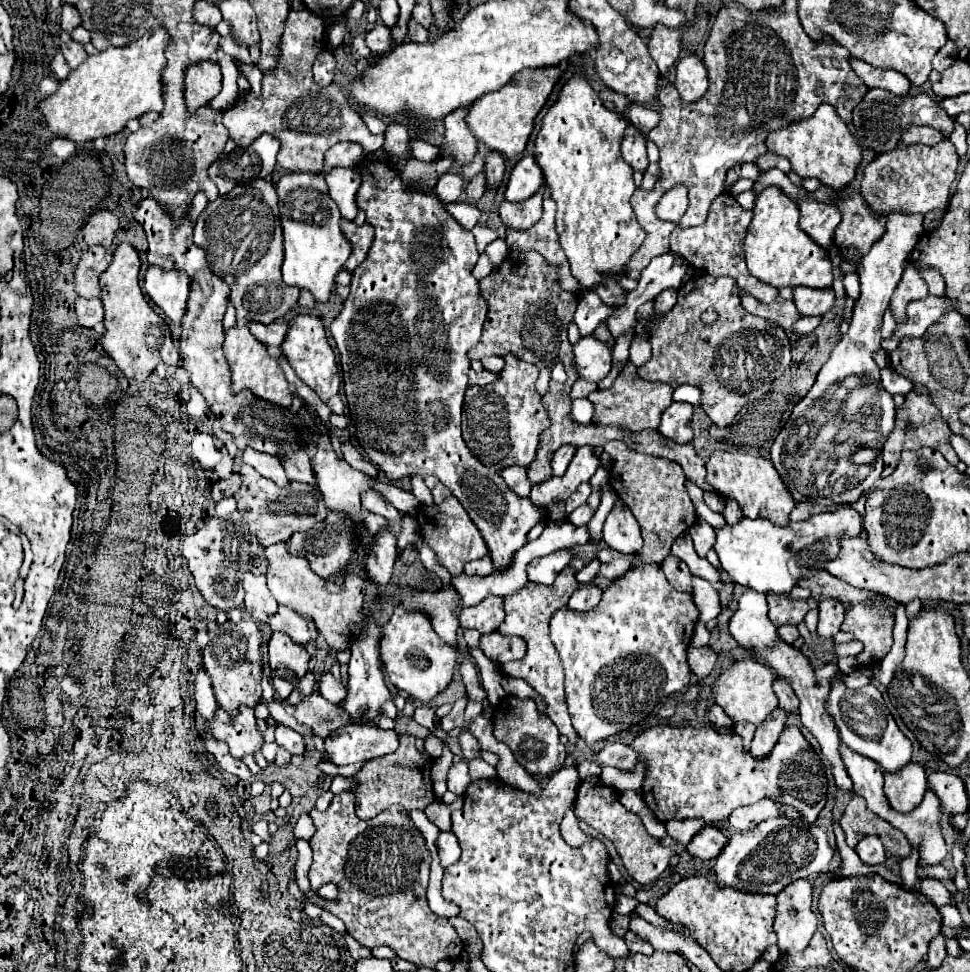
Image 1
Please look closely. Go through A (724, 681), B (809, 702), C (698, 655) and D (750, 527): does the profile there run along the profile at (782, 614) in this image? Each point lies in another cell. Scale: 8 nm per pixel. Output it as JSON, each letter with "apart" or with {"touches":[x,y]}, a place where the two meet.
{"A":"apart","B":{"touches":[768,612]},"C":"apart","D":{"touches":[776,593]}}

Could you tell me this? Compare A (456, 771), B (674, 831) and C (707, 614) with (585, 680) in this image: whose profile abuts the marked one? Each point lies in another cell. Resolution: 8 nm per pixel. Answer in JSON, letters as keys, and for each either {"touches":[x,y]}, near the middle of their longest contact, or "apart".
{"A":"apart","B":"apart","C":{"touches":[695,607]}}

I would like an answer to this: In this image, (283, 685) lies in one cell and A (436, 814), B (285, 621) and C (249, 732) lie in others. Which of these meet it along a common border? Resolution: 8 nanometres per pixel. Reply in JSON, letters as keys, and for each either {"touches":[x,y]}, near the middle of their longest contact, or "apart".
{"A":"apart","B":{"touches":[289,637]},"C":"apart"}

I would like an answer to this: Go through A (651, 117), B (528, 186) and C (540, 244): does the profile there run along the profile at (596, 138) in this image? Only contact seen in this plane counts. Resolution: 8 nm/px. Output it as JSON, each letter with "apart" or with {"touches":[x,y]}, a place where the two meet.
{"A":{"touches":[628,120]},"B":{"touches":[541,170]},"C":{"touches":[561,245]}}

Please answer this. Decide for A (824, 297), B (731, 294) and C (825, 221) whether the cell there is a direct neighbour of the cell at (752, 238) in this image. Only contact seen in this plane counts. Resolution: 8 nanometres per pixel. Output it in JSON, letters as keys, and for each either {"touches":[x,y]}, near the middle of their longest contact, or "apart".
{"A":{"touches":[812,288]},"B":"apart","C":{"touches":[805,231]}}

